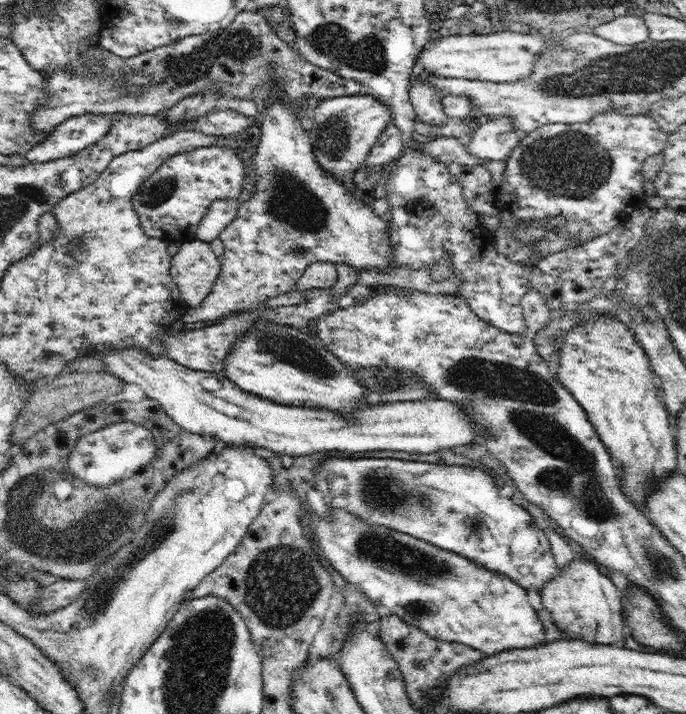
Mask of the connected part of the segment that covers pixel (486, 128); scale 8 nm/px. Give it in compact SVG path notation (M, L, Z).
M495 116L494 119L489 119L480 127L474 127L474 132L467 139L467 151L473 154L477 160L502 161L510 156L511 150L518 146L519 140L523 133L518 132L514 127L510 116Z

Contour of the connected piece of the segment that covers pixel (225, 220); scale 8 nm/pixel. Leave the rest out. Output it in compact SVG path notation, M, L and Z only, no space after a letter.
M218 198L214 200L198 224L196 238L209 243L219 238L222 230L236 218L238 206L240 206L238 199Z

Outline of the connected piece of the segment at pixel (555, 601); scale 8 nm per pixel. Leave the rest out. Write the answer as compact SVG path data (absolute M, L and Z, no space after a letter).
M574 558L567 567L558 569L554 578L544 583L542 604L556 626L574 639L592 644L616 644L628 636L622 617L622 604L612 579L602 574L591 558Z

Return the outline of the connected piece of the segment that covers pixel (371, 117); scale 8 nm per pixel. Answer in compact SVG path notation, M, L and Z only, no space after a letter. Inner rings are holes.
M364 92L322 99L313 110L314 126L307 130L307 135L312 141L315 157L326 172L340 181L350 178L358 171L382 131L392 124L390 107Z

